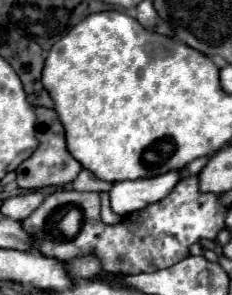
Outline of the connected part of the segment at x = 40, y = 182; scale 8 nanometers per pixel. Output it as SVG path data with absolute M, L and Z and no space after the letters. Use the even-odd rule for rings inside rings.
M36 107L38 121L36 121L36 137L40 141L38 149L16 169L18 185L22 189L42 189L48 185L68 185L76 179L76 175L82 171L82 165L70 155L66 149L66 139L64 139L64 127L56 115L54 109L48 107Z

